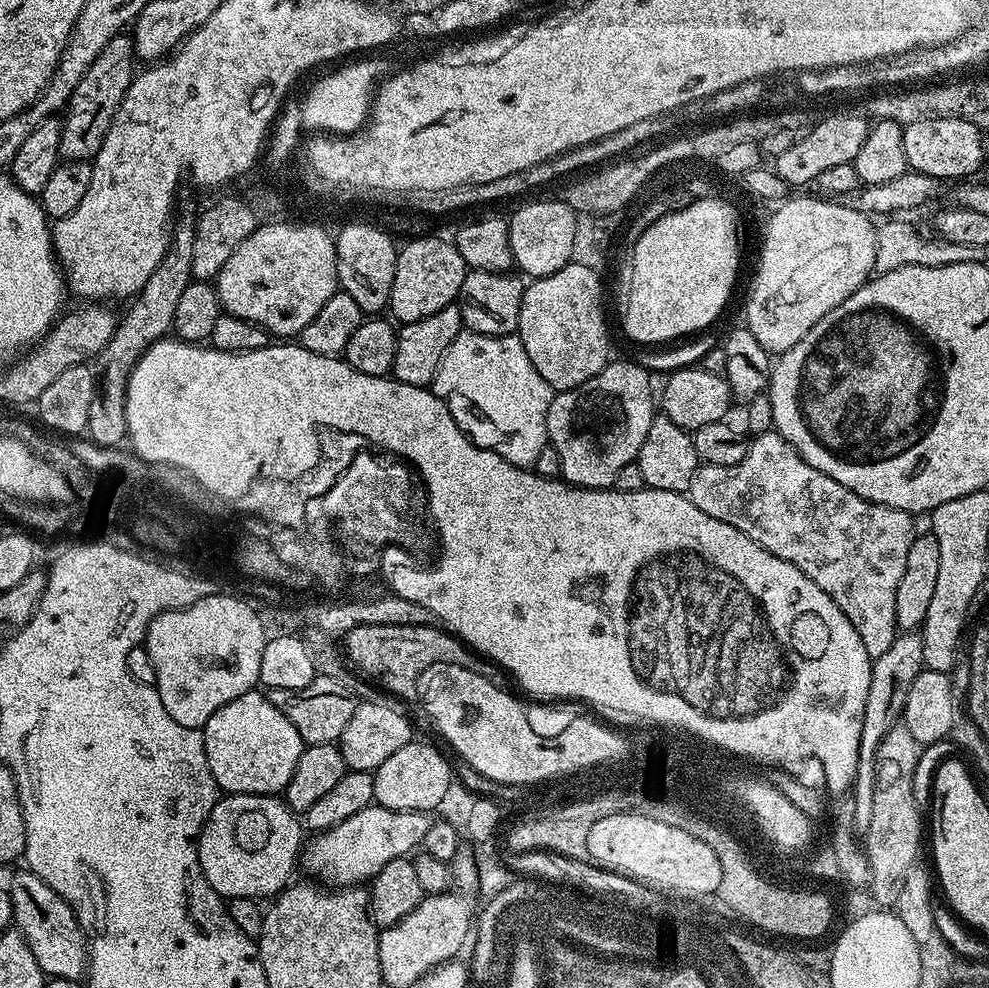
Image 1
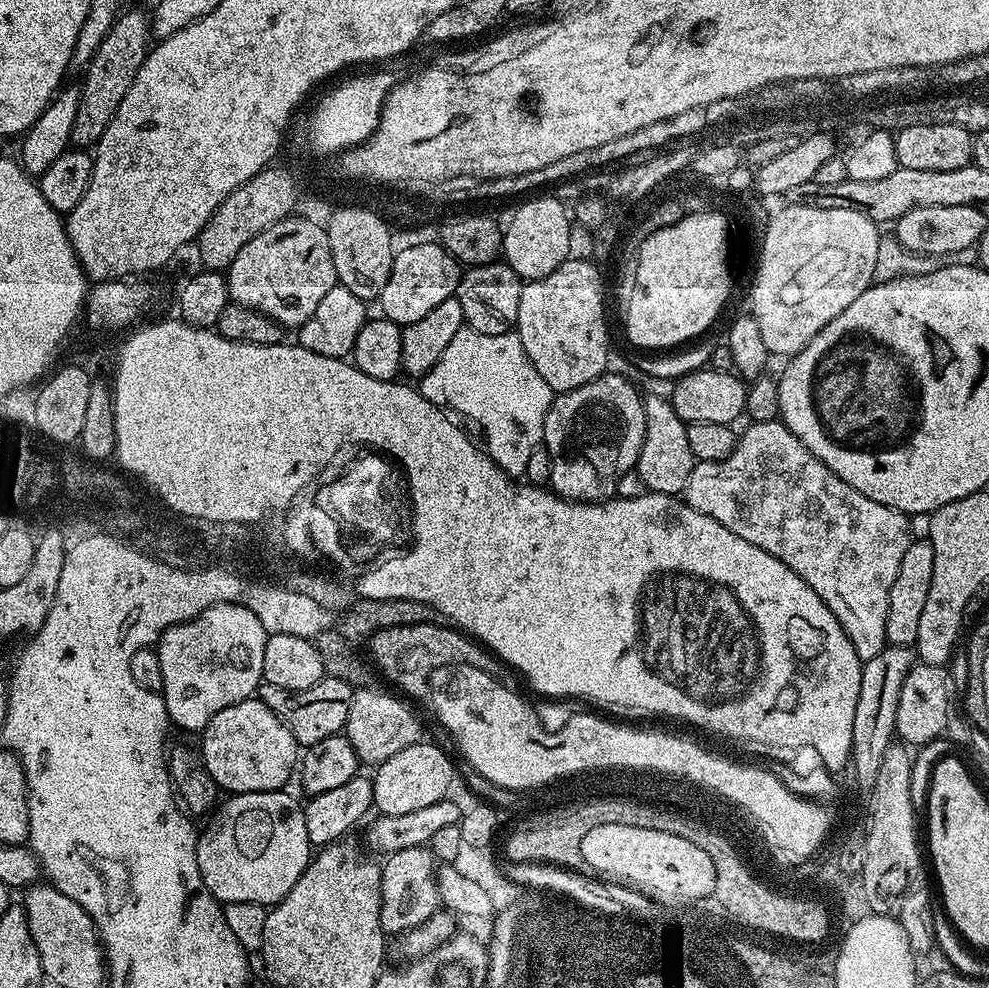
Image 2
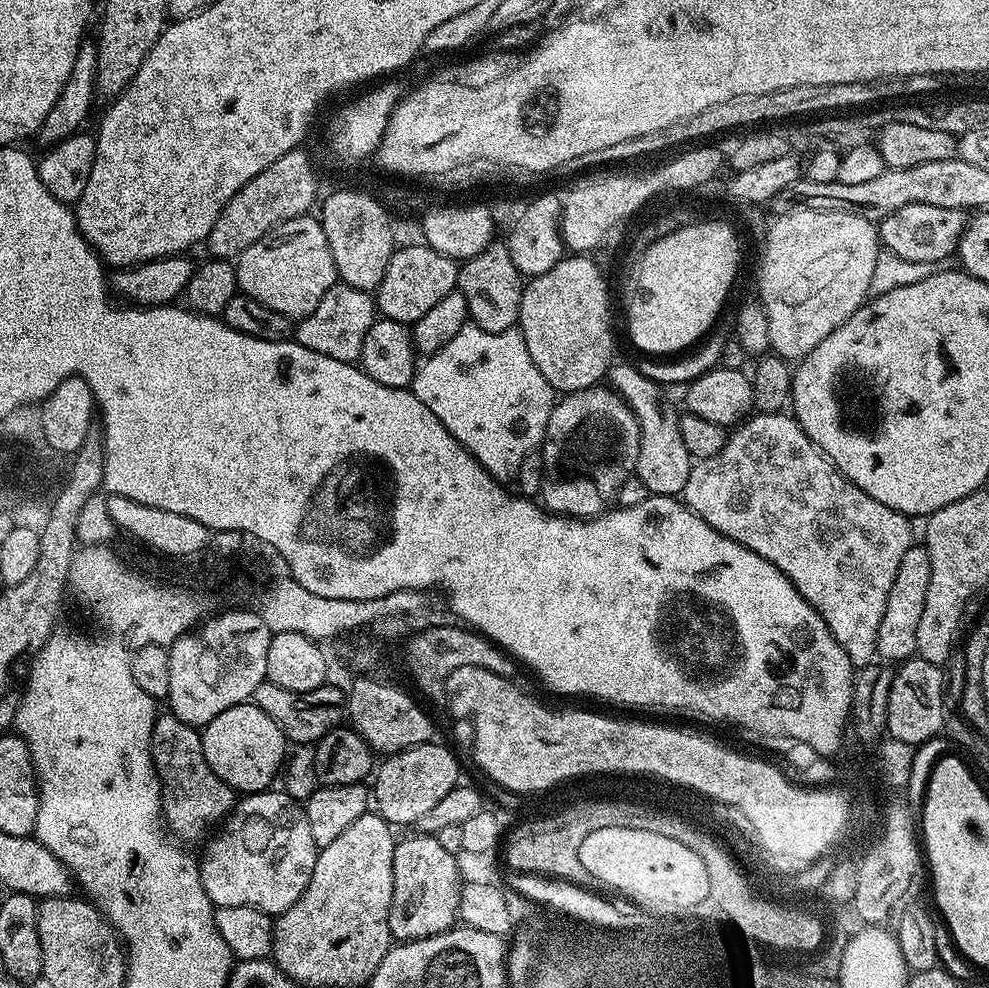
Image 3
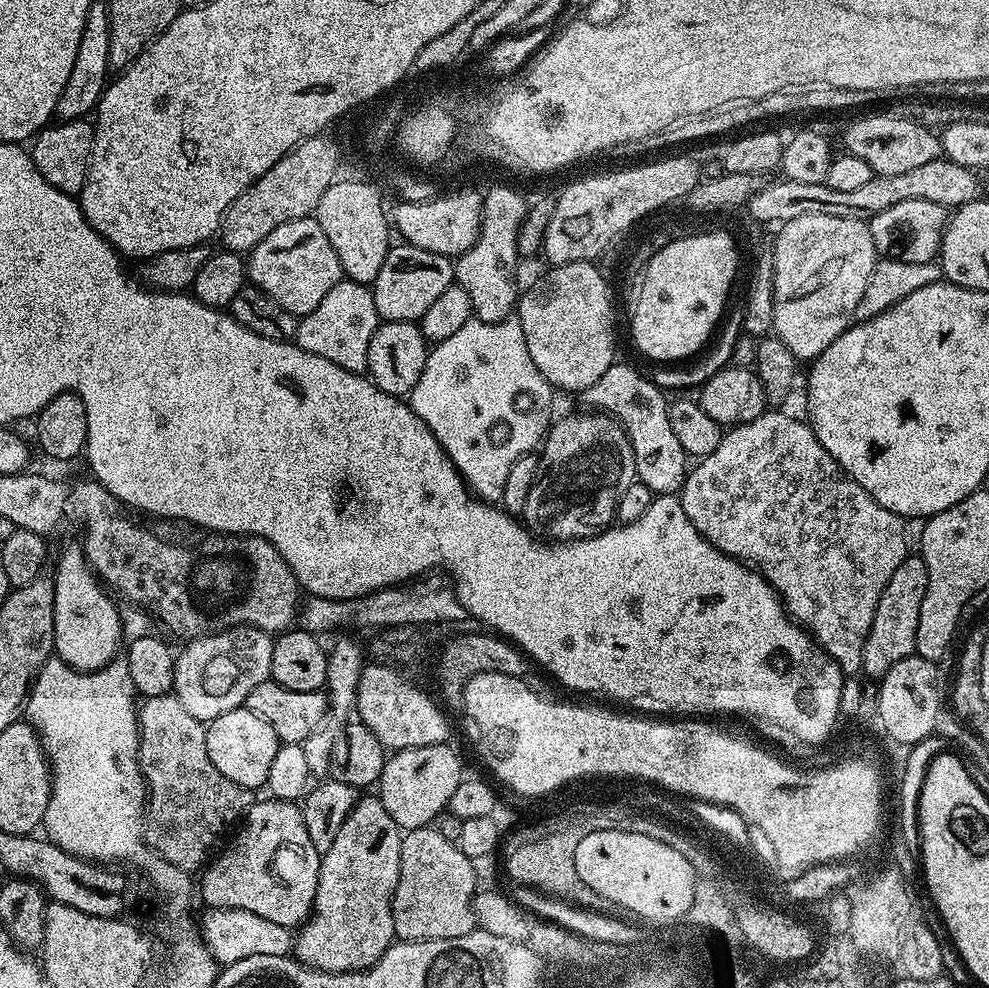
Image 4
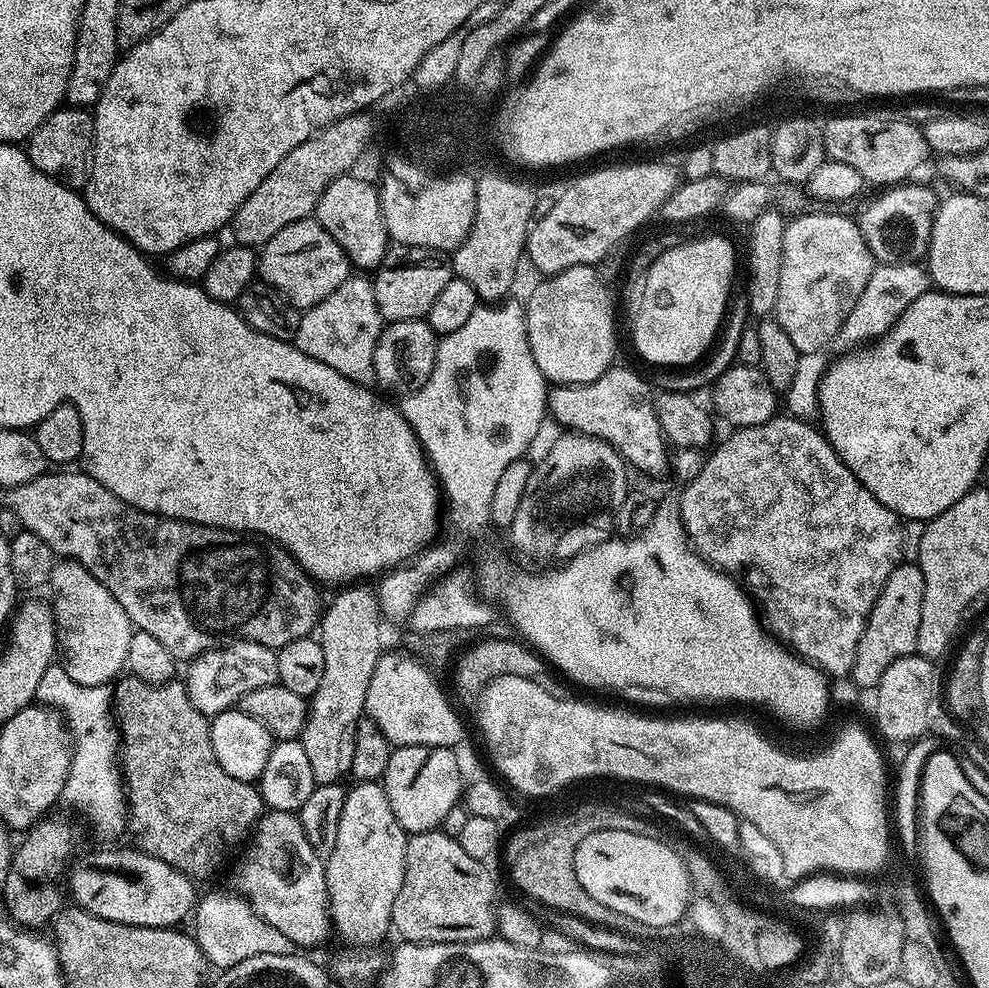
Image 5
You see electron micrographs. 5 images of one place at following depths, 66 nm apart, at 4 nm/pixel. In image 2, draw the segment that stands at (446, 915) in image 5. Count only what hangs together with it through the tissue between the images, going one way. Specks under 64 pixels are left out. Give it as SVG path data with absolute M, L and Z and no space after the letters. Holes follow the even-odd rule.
M407 847L389 853L380 870L380 921L385 934L403 934L416 928L441 907L436 889L436 860L427 847Z

